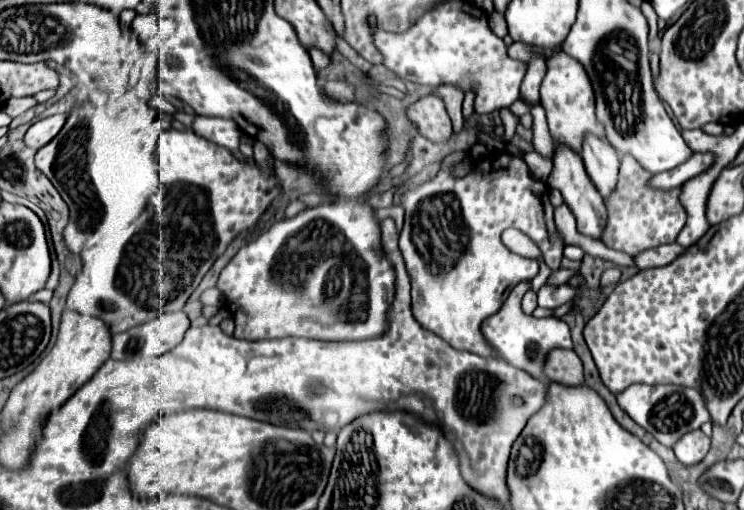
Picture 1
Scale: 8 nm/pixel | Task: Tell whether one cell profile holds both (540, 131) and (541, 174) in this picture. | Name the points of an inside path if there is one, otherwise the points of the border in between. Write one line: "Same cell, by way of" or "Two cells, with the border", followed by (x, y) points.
Two cells, with the border (534, 149), (537, 152), (540, 152), (543, 156), (545, 156), (545, 158), (552, 159)

